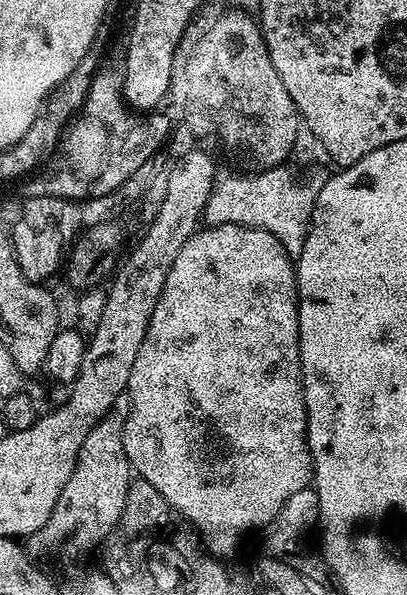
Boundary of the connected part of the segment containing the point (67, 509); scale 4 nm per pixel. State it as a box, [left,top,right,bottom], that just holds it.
[23,413,131,567]

